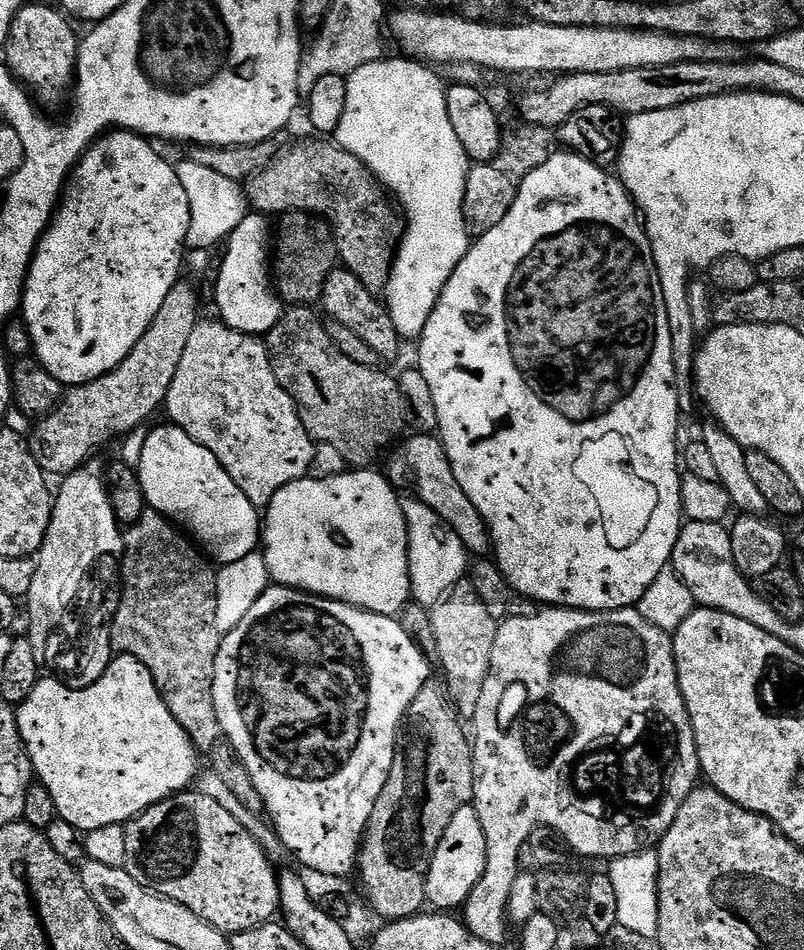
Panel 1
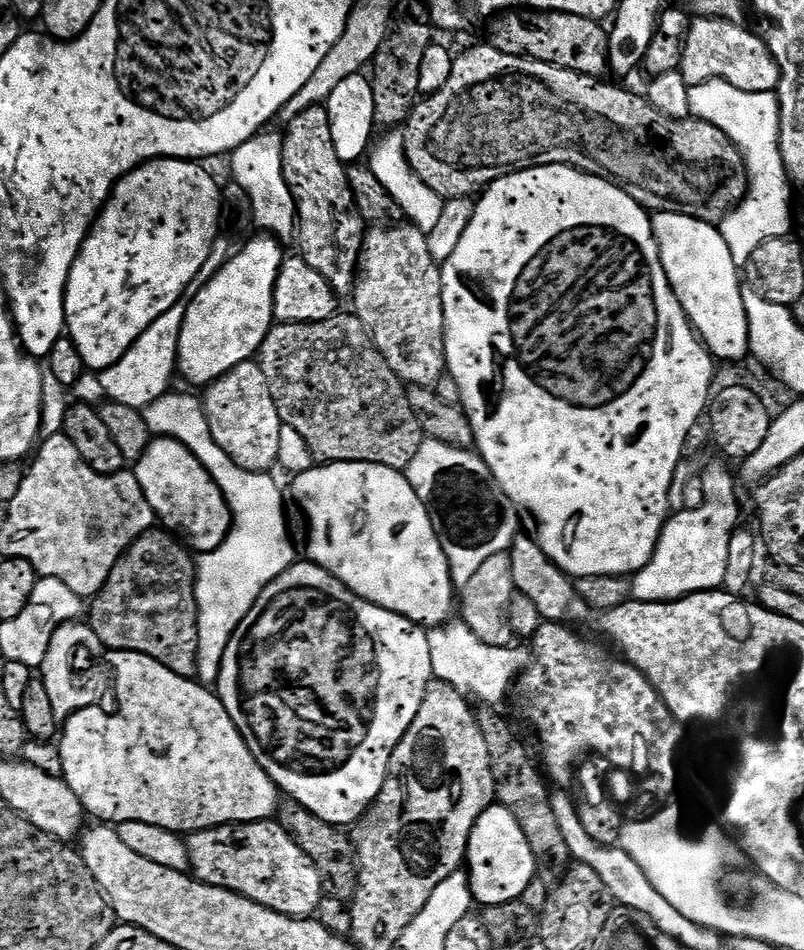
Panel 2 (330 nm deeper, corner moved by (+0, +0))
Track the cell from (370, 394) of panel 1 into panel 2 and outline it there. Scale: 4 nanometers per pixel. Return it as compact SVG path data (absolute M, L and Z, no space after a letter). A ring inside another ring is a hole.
M337 314L326 318L322 322L310 322L309 324L286 324L277 323L266 334L258 353L258 363L262 372L266 376L266 382L269 384L270 394L273 395L274 405L277 406L278 414L281 416L282 424L294 426L302 438L306 438L306 446L310 446L310 454L313 461L320 464L341 464L342 462L362 462L363 464L377 464L378 466L390 466L391 468L407 469L409 462L418 454L418 450L423 446L426 439L422 429L418 426L418 418L414 418L414 410L410 410L410 398L408 397L408 388L404 381L399 380L390 370L383 354L377 350L372 337L368 335L367 328L355 314Z

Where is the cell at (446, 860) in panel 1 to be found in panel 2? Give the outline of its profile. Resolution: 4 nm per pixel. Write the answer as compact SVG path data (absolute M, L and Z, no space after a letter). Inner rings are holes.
M500 803L487 808L472 828L468 839L466 875L473 901L480 906L519 900L528 887L533 887L536 880L534 854L514 816Z

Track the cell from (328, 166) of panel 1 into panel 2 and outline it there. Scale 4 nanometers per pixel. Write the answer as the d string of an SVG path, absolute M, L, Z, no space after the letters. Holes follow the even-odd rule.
M404 222L399 226L372 226L367 229L364 237L364 244L360 247L360 261L356 270L356 280L350 297L353 304L354 314L364 323L368 330L368 335L372 337L376 348L386 358L390 370L399 380L404 381L405 385L417 384L423 388L432 388L438 382L438 378L445 375L446 365L444 363L444 307L442 306L442 274L437 261L430 258L428 253L428 237L422 229L413 226L411 223Z

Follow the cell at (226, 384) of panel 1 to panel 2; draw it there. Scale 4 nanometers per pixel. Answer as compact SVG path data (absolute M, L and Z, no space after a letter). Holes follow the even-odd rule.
M254 360L240 363L234 370L207 385L205 392L202 403L214 442L242 469L271 471L277 465L282 422L260 364Z

